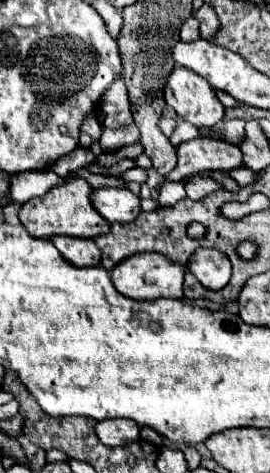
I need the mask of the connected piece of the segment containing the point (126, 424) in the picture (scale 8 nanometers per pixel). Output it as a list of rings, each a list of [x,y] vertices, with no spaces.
[[[126,418],[102,420],[96,424],[96,436],[106,446],[124,446],[126,442],[140,438],[140,426]]]

